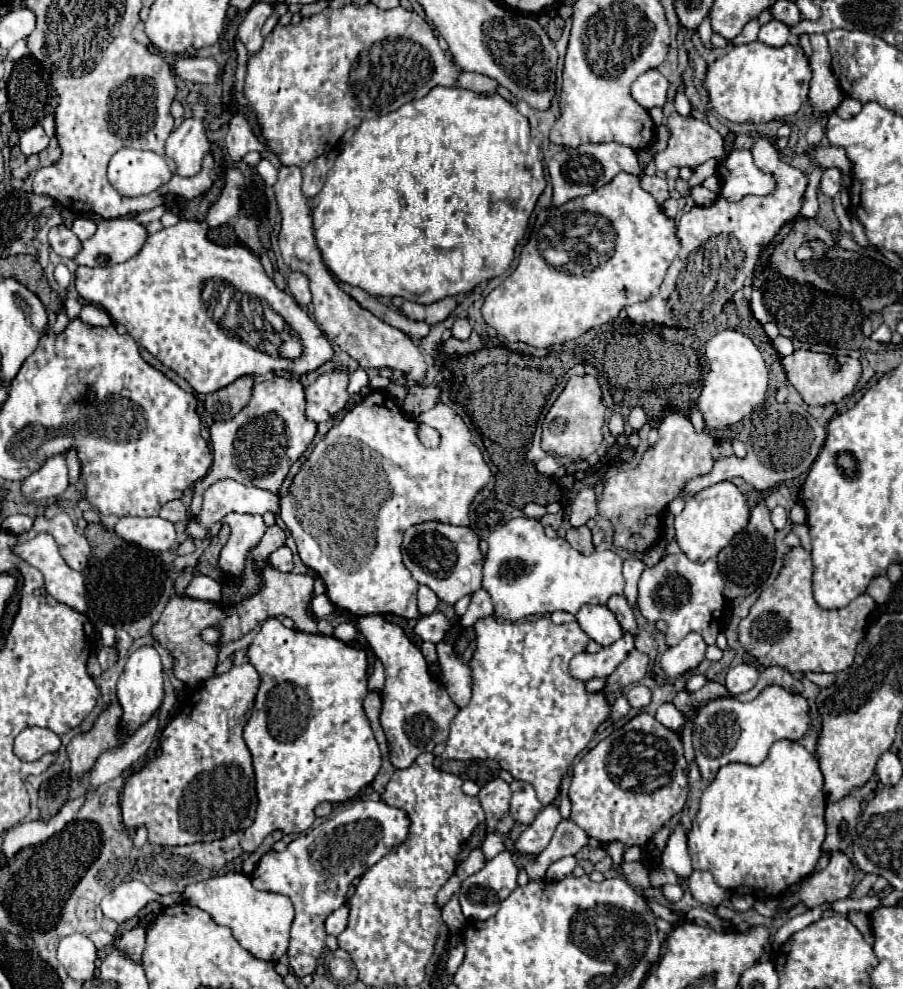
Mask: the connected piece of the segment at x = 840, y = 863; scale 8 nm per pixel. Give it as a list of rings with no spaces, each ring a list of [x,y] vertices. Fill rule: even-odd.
[[[835,851],[831,855],[829,865],[823,871],[811,875],[801,883],[799,889],[801,903],[807,909],[815,909],[823,903],[847,899],[851,897],[853,891],[853,879],[855,871],[849,857],[843,851]]]

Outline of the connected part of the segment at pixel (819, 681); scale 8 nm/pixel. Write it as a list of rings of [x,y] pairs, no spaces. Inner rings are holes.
[[[807,673],[805,677],[813,681],[817,687],[829,687],[835,681],[835,675],[827,675],[827,673]]]

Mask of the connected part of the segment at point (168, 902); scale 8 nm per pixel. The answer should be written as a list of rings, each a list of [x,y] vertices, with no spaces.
[[[129,881],[129,883],[119,885],[113,893],[103,897],[101,911],[107,919],[113,919],[117,923],[125,923],[125,921],[133,919],[149,901],[156,901],[163,907],[170,907],[182,902],[181,894],[172,893],[162,896],[153,893],[141,881]]]

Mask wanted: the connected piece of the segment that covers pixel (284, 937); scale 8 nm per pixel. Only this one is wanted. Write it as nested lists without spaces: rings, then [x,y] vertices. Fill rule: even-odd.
[[[229,871],[225,875],[211,877],[207,881],[199,881],[187,885],[183,891],[183,901],[199,907],[211,915],[211,919],[219,925],[225,925],[233,931],[233,937],[261,961],[279,961],[289,947],[289,929],[295,917],[295,909],[287,895],[259,891],[251,885],[251,878],[243,873]]]

